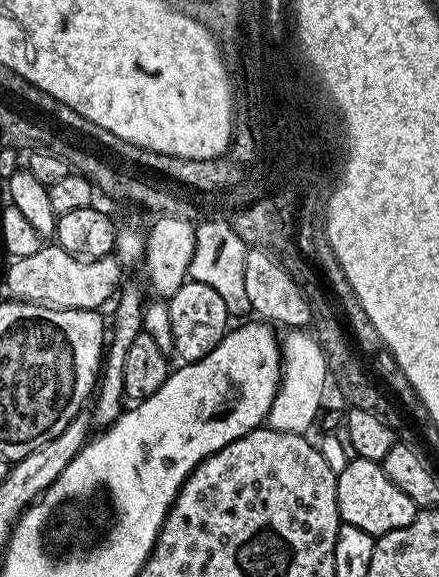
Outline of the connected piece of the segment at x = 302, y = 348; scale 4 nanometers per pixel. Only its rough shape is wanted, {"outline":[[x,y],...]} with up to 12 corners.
{"outline":[[289,331],[267,425],[304,434],[327,385],[312,332]]}

